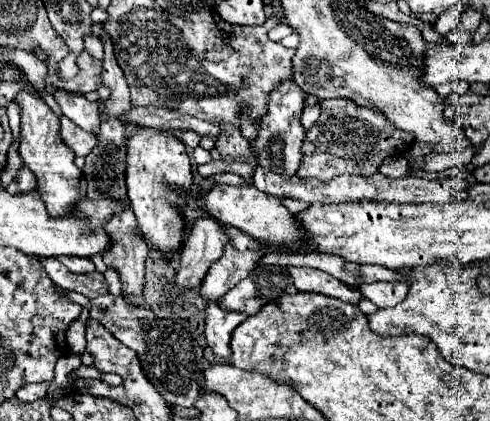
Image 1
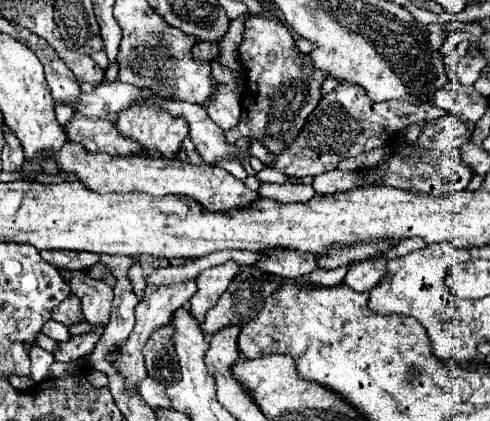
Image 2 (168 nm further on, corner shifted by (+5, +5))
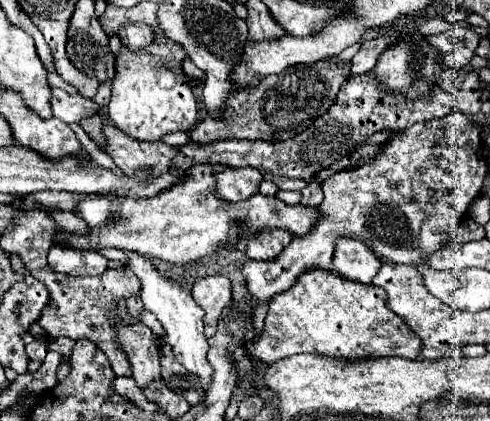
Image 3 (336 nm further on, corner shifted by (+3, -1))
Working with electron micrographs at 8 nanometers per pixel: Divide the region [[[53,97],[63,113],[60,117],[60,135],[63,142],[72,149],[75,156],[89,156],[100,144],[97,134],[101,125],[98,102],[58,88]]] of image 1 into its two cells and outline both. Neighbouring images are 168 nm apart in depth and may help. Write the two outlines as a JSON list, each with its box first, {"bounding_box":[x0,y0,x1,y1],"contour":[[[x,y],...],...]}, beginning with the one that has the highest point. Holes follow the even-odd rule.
[{"bounding_box":[53,88,101,133],"contour":[[[58,88],[53,97],[64,117],[74,121],[85,131],[96,133],[99,131],[101,123],[98,117],[100,112],[98,102],[89,101],[83,95],[74,95],[72,92]]]},{"bounding_box":[60,116,100,157],"contour":[[[64,116],[60,117],[60,135],[65,145],[79,157],[89,156],[89,153],[92,153],[93,149],[100,144],[100,138],[96,132],[85,131]]]}]

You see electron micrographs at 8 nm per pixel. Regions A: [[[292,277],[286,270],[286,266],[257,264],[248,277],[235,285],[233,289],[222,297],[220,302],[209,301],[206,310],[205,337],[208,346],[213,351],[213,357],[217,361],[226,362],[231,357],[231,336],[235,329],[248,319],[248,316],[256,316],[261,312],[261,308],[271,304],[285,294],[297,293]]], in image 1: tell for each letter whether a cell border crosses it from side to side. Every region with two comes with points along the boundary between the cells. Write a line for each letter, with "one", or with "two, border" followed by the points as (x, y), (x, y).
A: two, border (219, 302), (218, 304), (226, 311), (241, 311), (247, 316)

